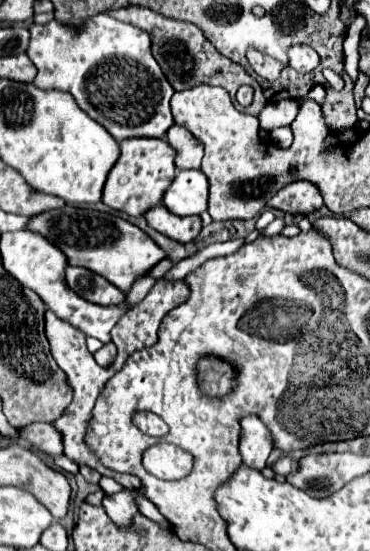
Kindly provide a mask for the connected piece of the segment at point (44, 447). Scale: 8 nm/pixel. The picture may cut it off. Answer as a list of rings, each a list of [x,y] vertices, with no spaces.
[[[31,423],[17,431],[21,439],[25,439],[39,453],[49,457],[63,455],[63,435],[53,423]]]

